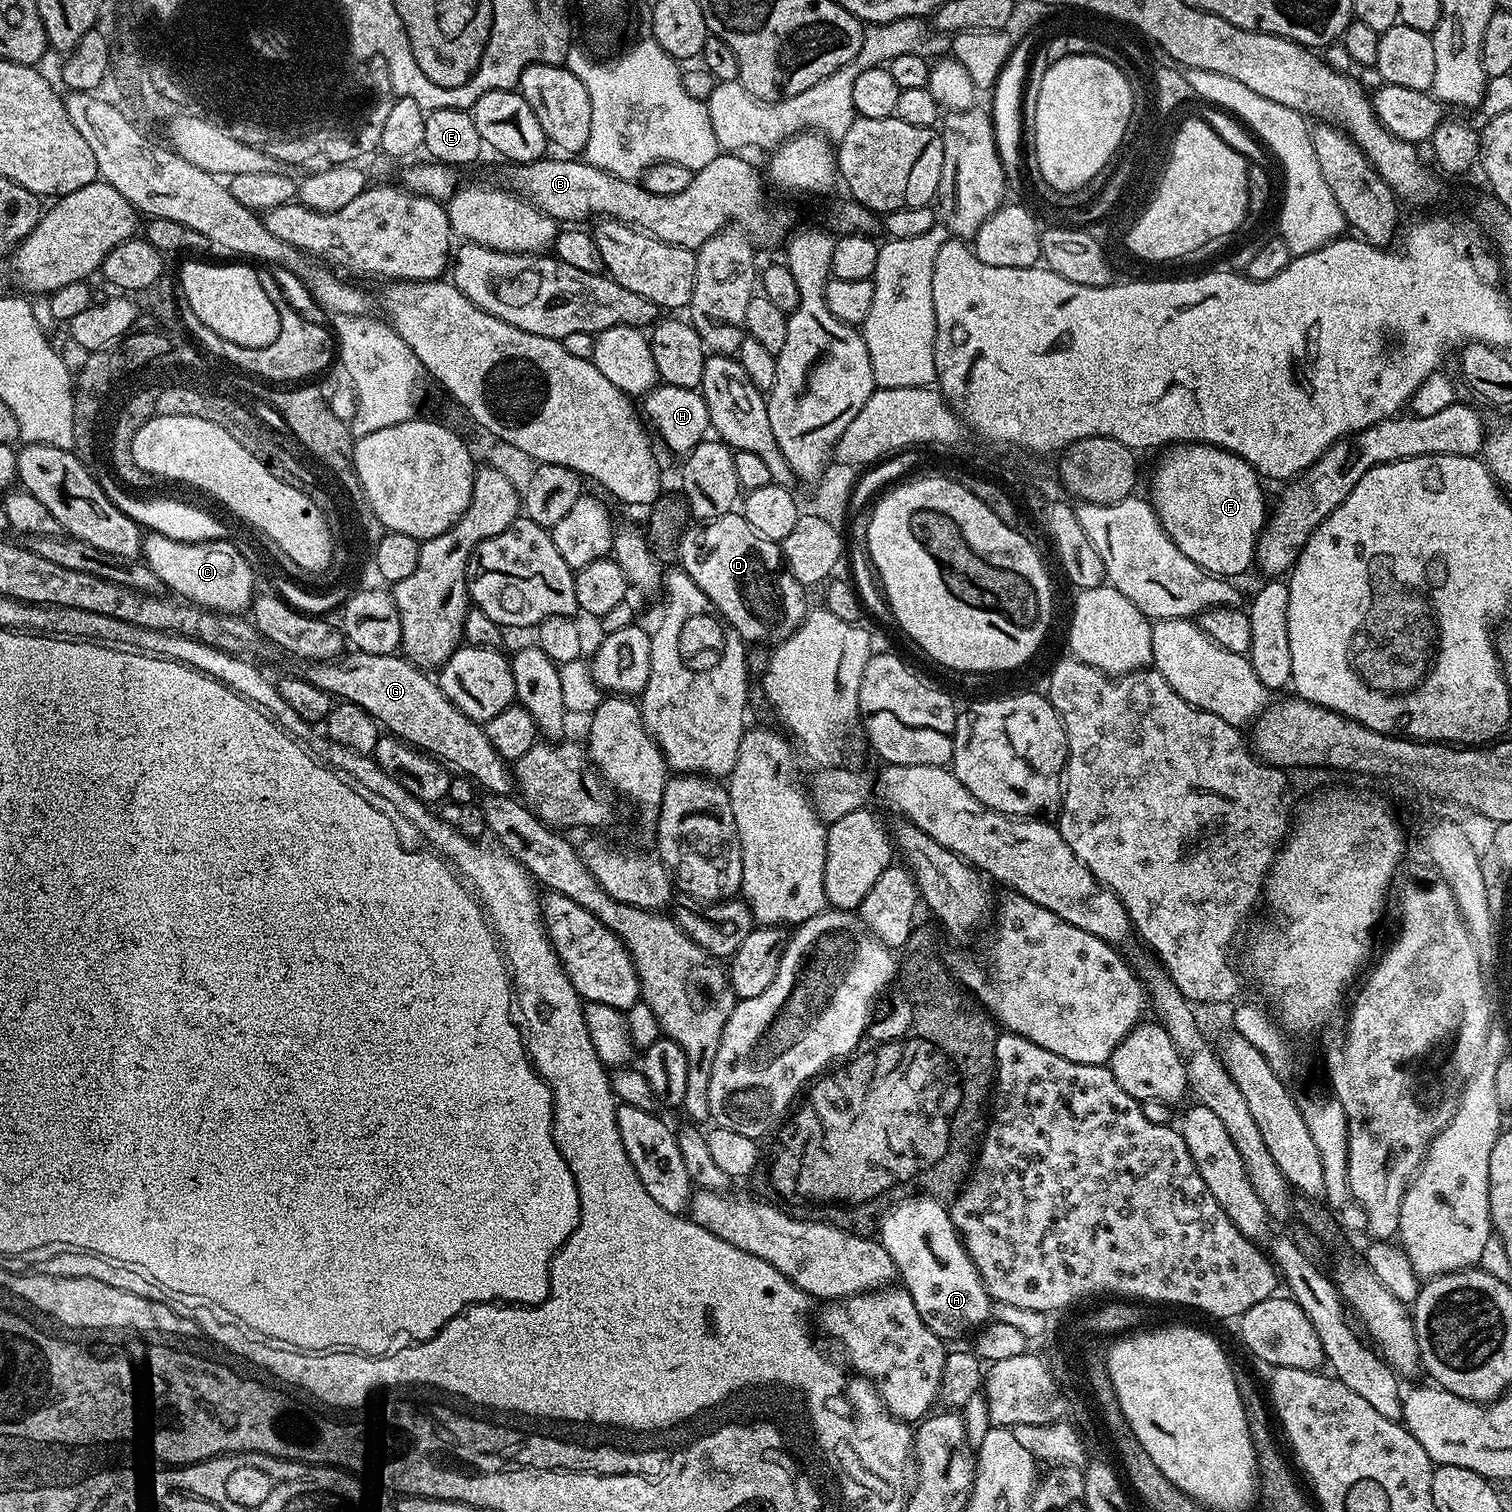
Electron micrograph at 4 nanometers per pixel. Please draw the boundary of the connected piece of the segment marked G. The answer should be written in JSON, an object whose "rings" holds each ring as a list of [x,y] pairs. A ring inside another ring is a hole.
{"rings":[[[355,650],[345,651],[335,660],[313,660],[303,665],[302,675],[318,690],[326,690],[334,698],[357,704],[366,710],[396,739],[435,756],[457,773],[471,777],[485,793],[506,796],[513,791],[514,776],[509,761],[503,760],[490,746],[483,727],[477,721],[466,718],[450,698],[432,680],[427,671],[416,667],[400,654],[366,654]]]}

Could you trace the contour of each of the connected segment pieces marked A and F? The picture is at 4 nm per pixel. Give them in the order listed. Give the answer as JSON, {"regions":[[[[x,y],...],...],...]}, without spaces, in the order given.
{"regions":[[[[923,1199],[902,1201],[881,1222],[878,1239],[896,1263],[899,1283],[910,1294],[918,1318],[939,1340],[951,1342],[987,1325],[994,1301],[956,1235],[949,1209],[939,1200]]],[[[1174,444],[1165,447],[1159,456],[1160,461],[1152,472],[1150,503],[1174,546],[1178,546],[1190,562],[1211,576],[1237,578],[1248,567],[1251,569],[1256,558],[1256,537],[1266,523],[1260,473],[1255,472],[1240,456],[1225,448],[1216,448],[1213,444]]]]}

